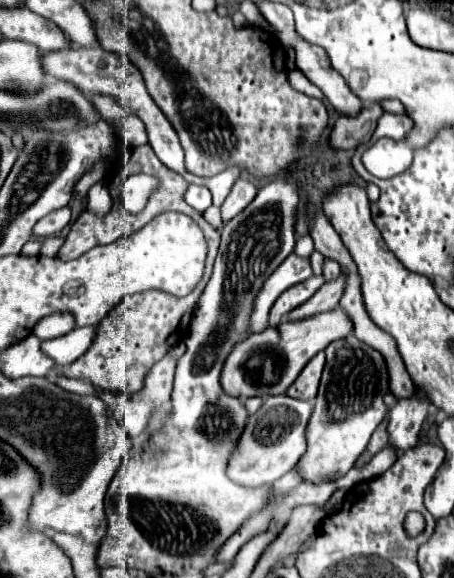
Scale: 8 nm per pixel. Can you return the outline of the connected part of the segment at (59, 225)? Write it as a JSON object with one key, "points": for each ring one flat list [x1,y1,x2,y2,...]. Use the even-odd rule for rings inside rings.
{"points":[[60,207,58,211,52,211,44,219,40,219,32,231,38,237,52,237,60,233,68,223,70,223,70,207]]}

